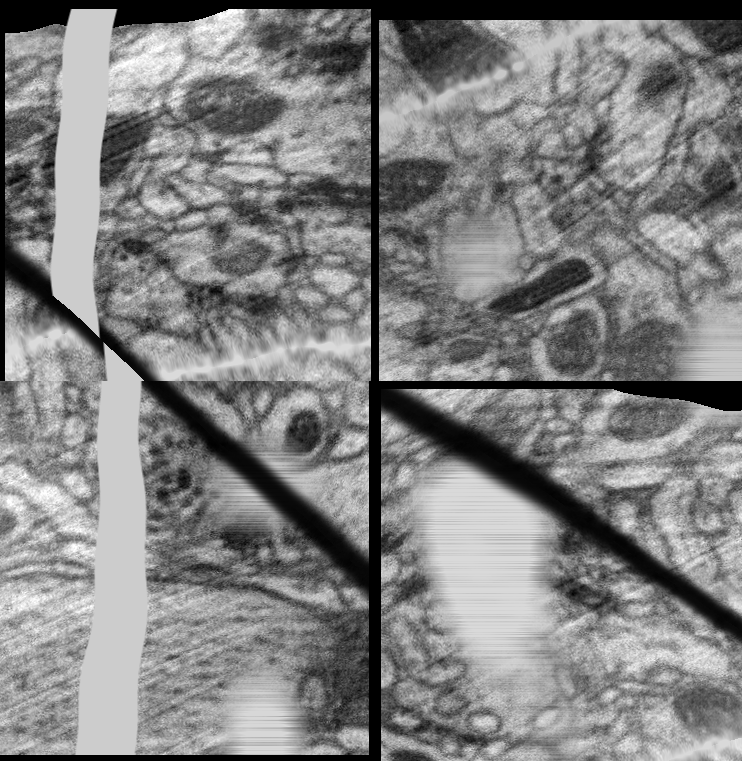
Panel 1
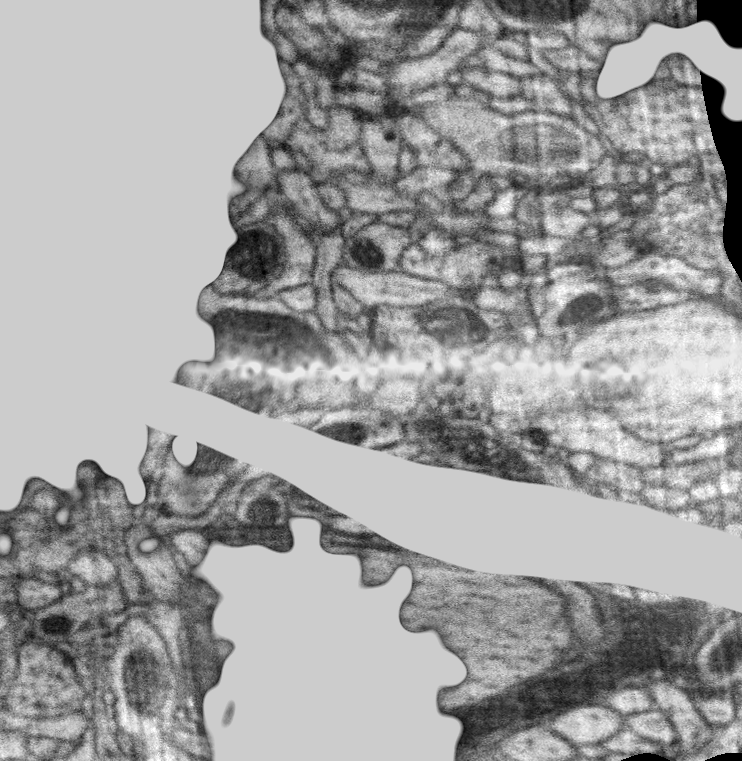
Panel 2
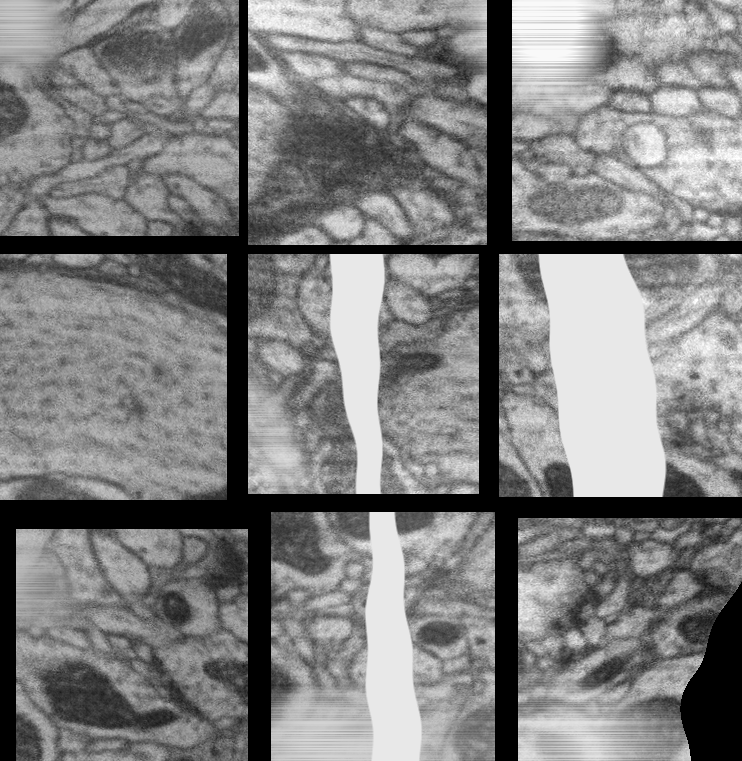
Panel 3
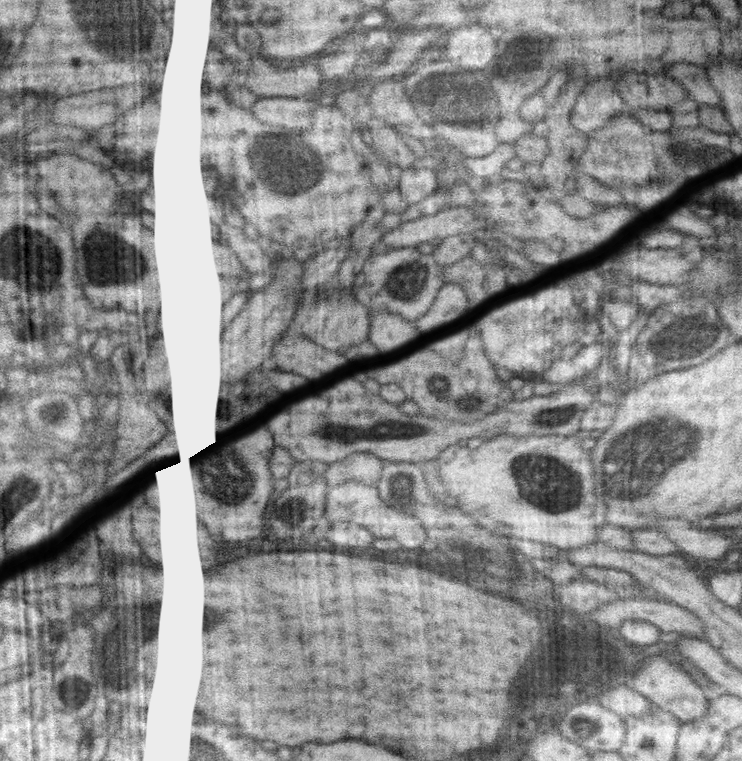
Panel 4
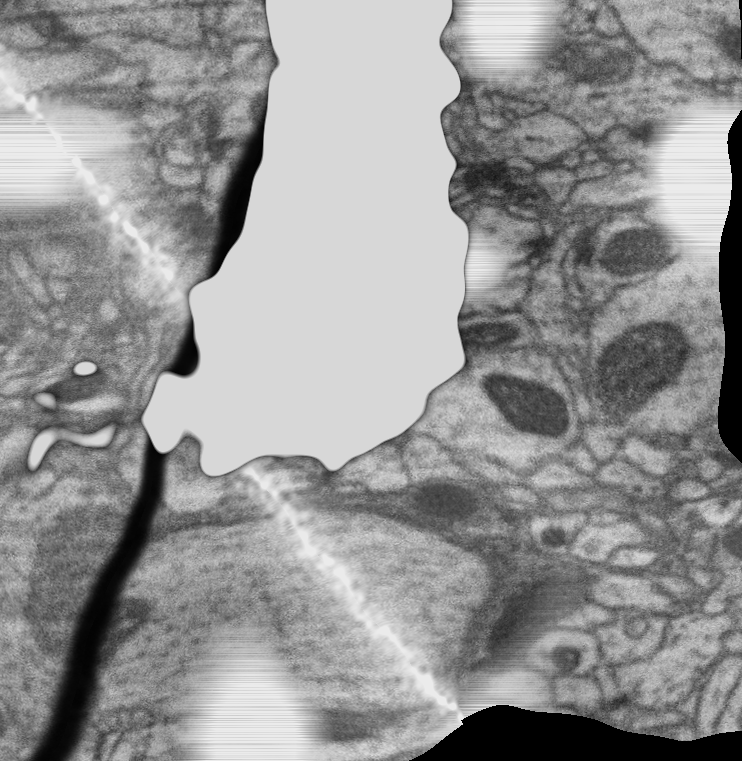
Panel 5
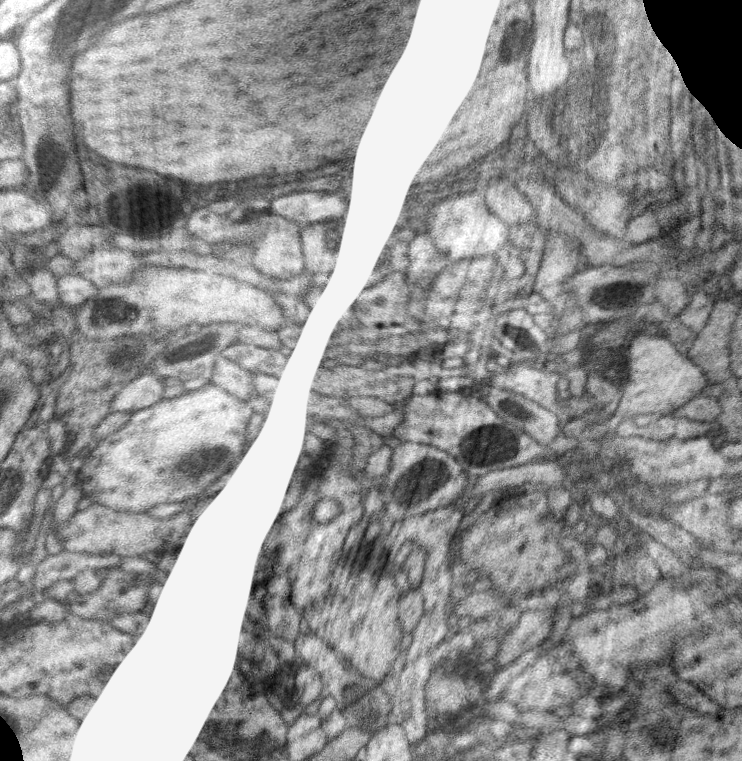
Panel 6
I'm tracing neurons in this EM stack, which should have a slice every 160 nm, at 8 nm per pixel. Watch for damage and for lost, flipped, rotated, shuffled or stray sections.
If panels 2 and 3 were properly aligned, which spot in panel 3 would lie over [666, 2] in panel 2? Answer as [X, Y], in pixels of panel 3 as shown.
[707, 45]

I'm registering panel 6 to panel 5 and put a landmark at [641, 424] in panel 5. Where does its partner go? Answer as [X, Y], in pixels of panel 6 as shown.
[8, 337]

